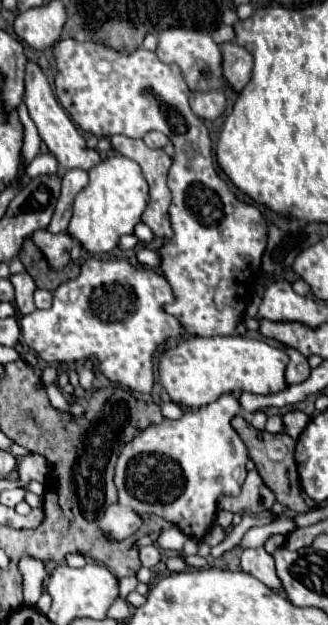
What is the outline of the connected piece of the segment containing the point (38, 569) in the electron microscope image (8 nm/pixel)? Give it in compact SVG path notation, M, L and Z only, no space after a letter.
M20 558L18 562L18 568L24 576L24 602L26 606L36 606L42 590L44 590L44 578L46 578L46 566L44 562L40 560L34 560L34 558Z

